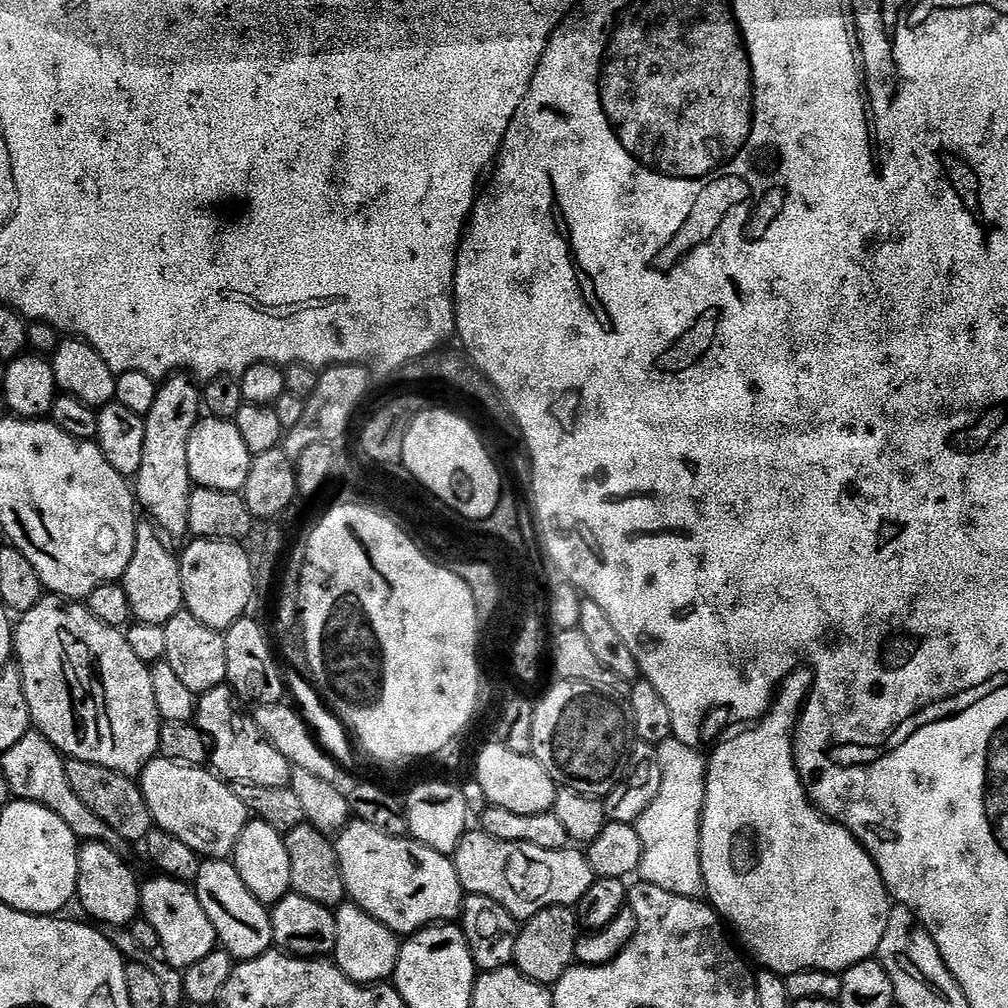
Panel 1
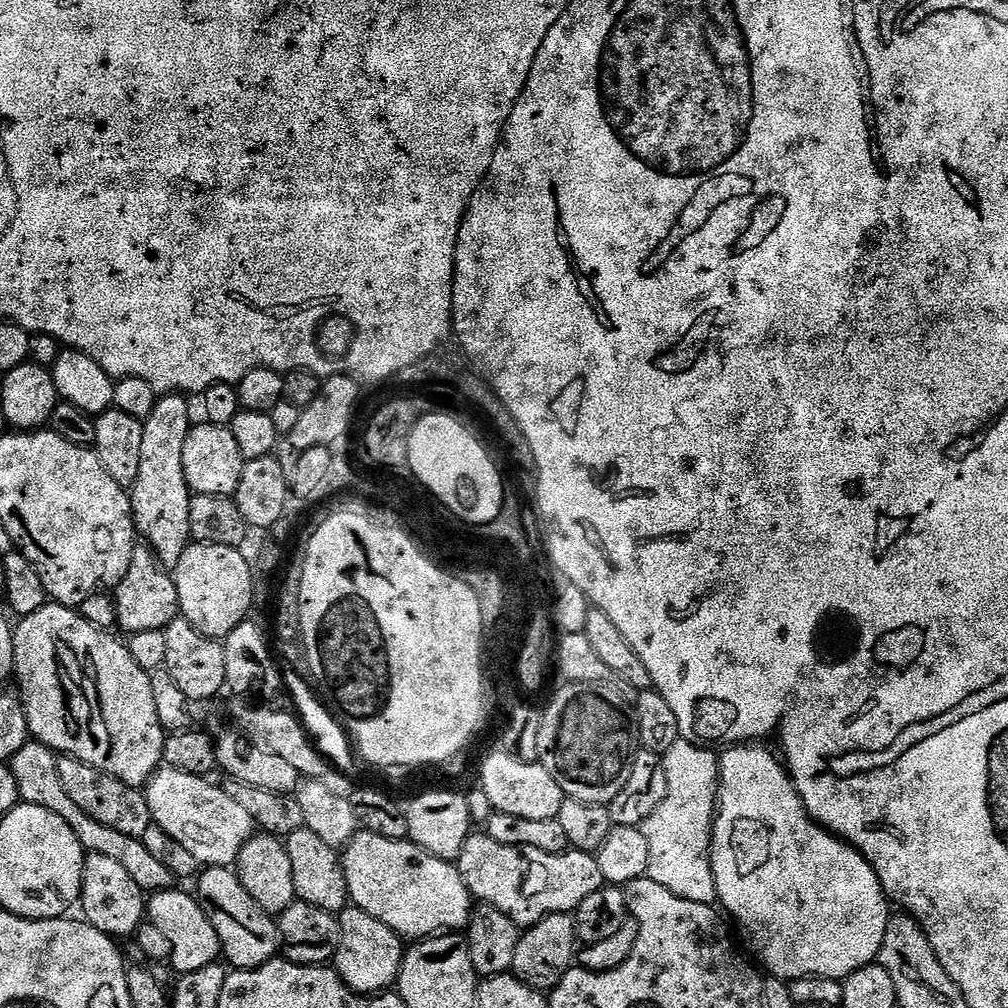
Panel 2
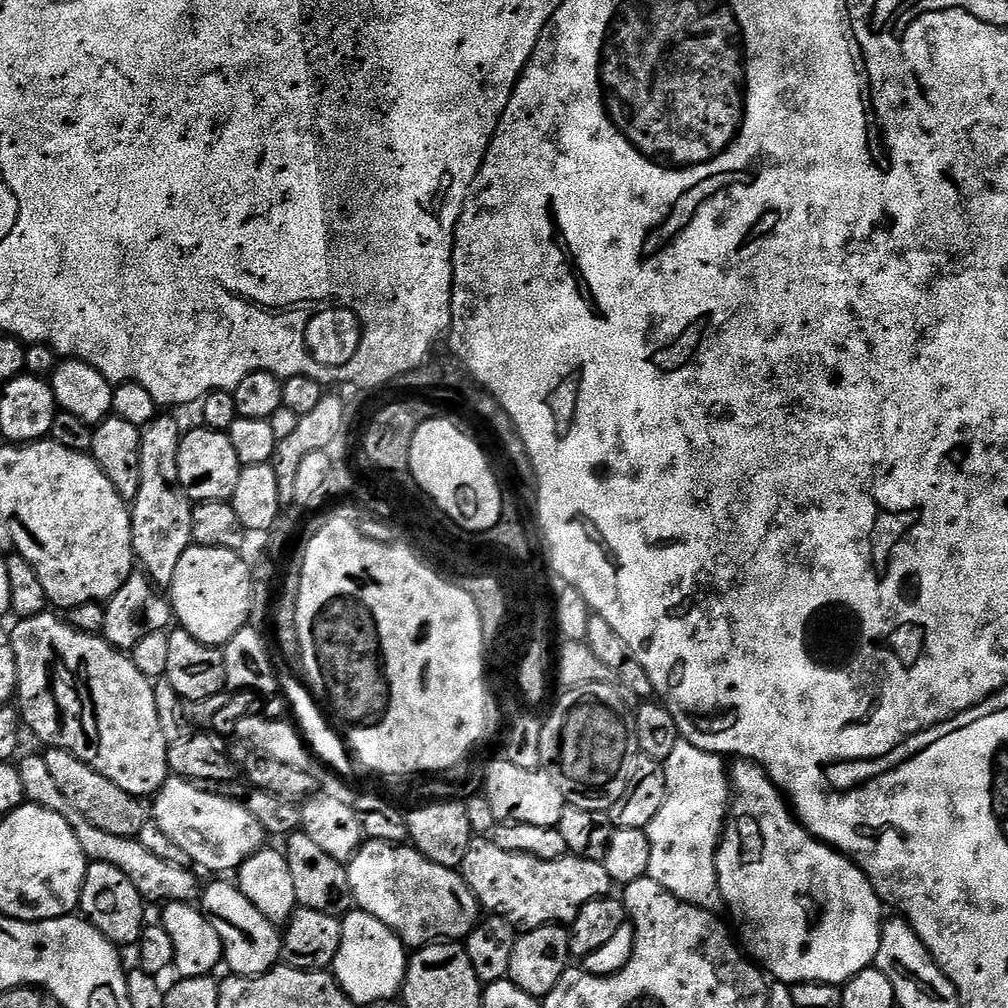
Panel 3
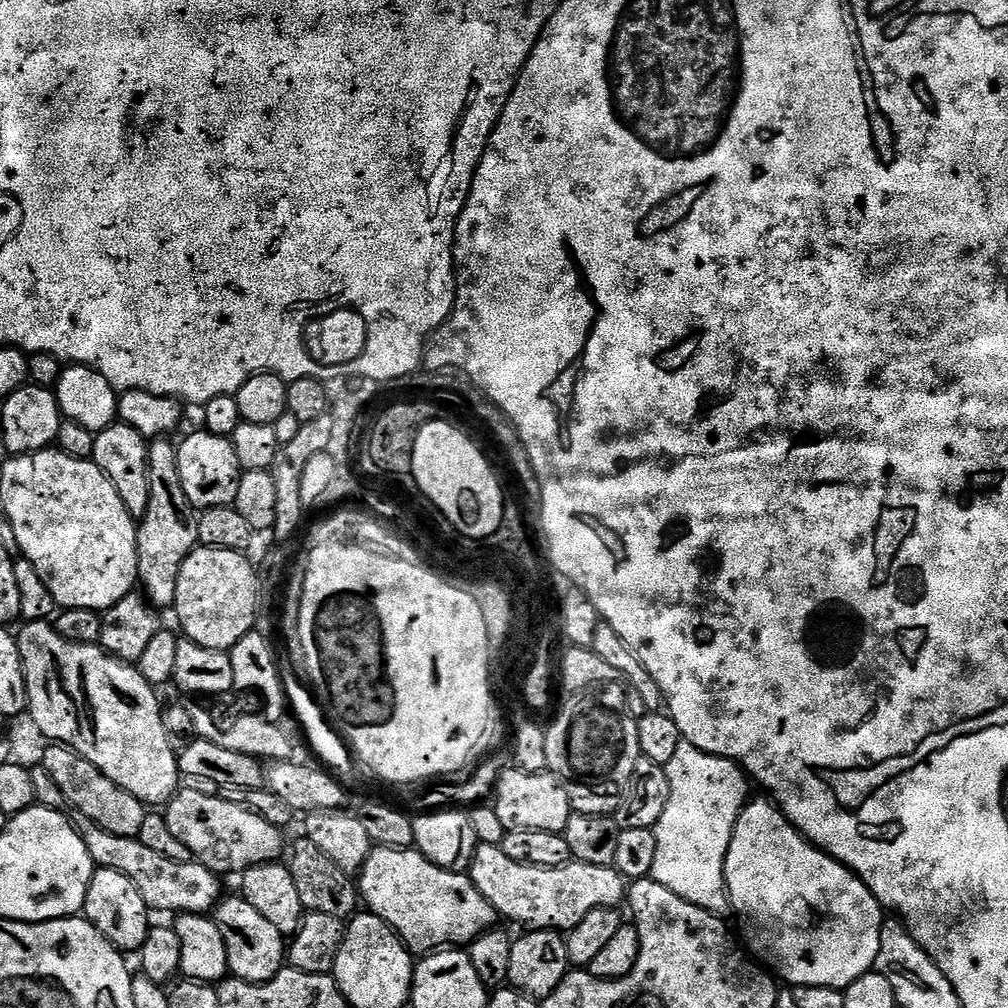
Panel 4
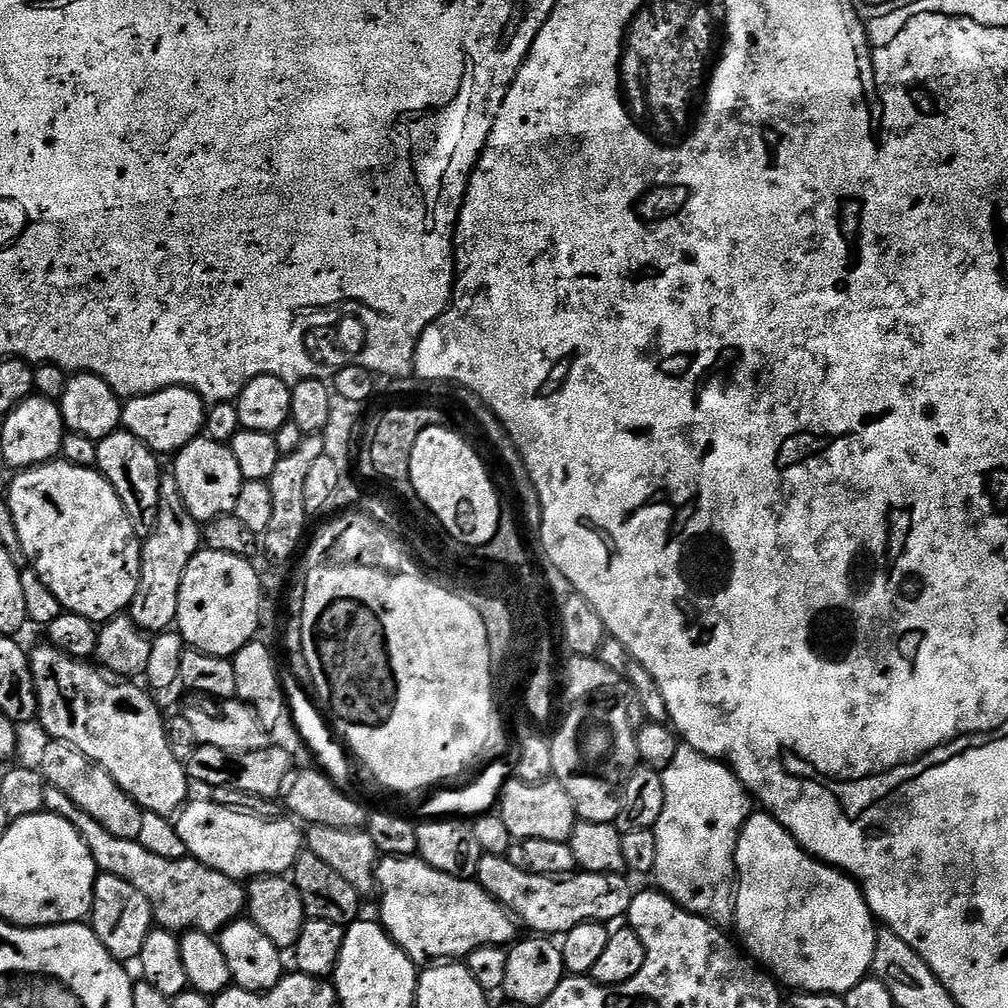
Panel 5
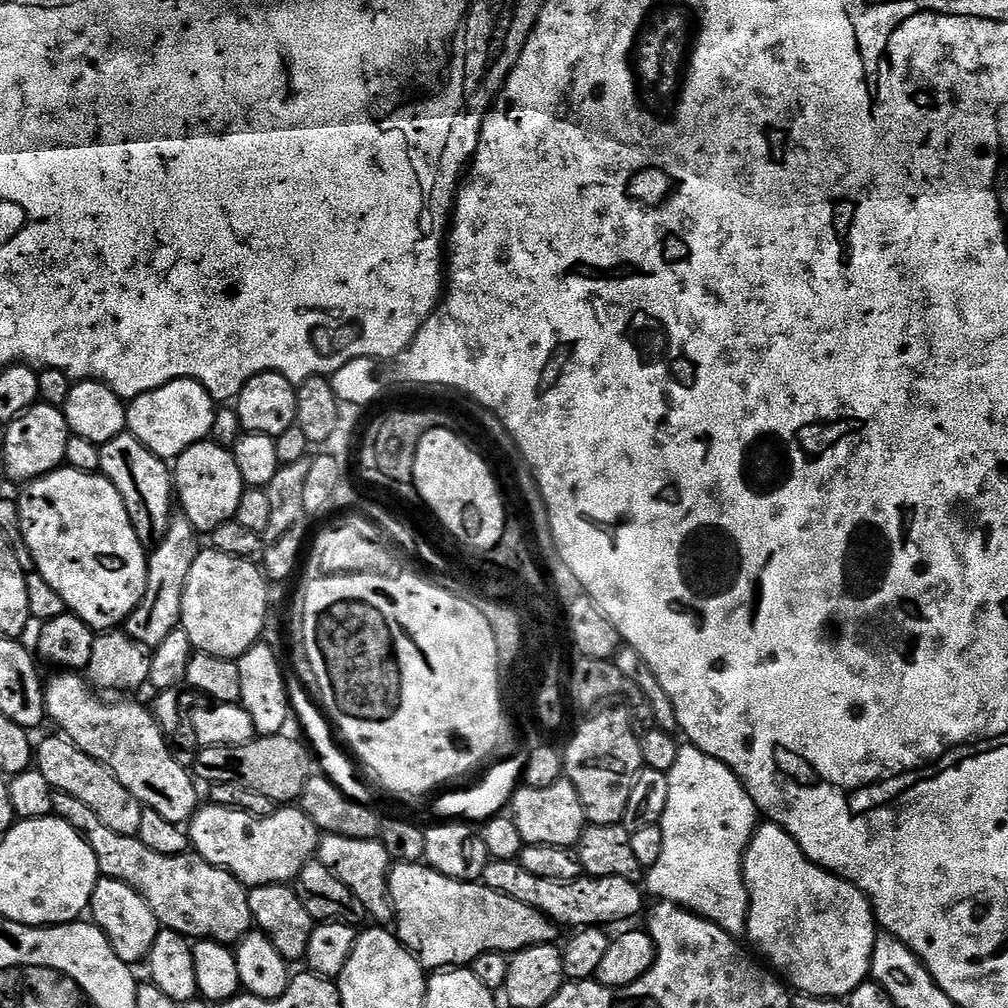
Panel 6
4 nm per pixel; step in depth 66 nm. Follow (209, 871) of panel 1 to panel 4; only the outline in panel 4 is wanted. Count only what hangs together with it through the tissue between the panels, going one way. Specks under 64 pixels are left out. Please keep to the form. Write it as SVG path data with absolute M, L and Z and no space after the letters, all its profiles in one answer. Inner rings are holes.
M236 894L221 899L214 909L214 919L222 930L222 938L226 942L228 955L228 971L237 980L245 980L251 984L265 984L270 978L280 973L286 964L286 938L272 925L243 895Z

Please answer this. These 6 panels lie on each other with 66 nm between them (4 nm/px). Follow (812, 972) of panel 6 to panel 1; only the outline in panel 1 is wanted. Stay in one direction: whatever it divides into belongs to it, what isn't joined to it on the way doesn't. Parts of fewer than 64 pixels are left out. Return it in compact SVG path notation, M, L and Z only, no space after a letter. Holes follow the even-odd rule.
M801 666L793 670L779 688L776 689L768 711L751 726L745 727L733 740L725 744L717 743L712 756L707 757L708 773L704 783L704 809L700 815L700 861L704 875L704 890L707 899L721 917L740 935L740 940L752 951L754 959L760 963L761 969L778 972L781 976L789 976L802 970L822 970L842 974L850 966L863 960L871 960L879 953L882 934L886 930L886 922L890 911L890 897L888 888L882 882L882 874L878 866L870 858L865 848L855 840L841 824L828 819L811 800L808 791L800 781L800 772L796 769L796 754L794 751L794 733L800 722L800 714L812 691L812 669Z

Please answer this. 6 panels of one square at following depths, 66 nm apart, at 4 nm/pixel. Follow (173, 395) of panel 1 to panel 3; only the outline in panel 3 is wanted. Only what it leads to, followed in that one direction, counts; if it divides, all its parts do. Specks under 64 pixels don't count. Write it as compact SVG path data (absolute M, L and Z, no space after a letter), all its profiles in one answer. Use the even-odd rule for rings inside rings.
M157 415L140 434L140 449L142 450L142 486L139 487L135 500L131 501L132 514L132 550L135 559L144 575L152 579L157 586L171 586L174 573L178 571L178 561L188 548L193 547L192 510L193 500L184 492L182 482L178 478L178 450L182 427L172 416Z

